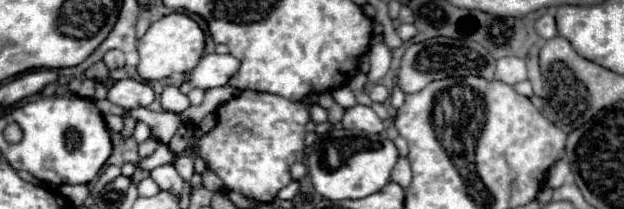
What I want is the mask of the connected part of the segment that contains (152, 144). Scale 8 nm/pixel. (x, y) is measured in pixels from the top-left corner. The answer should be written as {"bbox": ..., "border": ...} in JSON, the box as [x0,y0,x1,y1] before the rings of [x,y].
{"bbox":[139,135,161,157],"border":[[[149,135],[143,143],[139,143],[139,155],[141,155],[141,157],[149,157],[149,155],[159,147],[159,145],[161,145],[159,139],[153,137],[153,135]]]}

